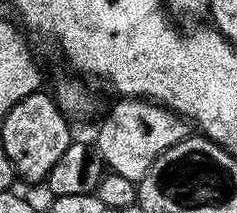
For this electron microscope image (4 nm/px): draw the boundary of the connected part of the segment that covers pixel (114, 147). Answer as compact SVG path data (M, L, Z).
M120 96L115 100L117 102L109 108L108 115L101 120L96 130L94 149L111 173L139 183L146 172L150 172L150 164L154 164L154 160L158 160L166 148L174 148L174 144L189 137L190 126L181 115L157 102L149 102L147 98Z

